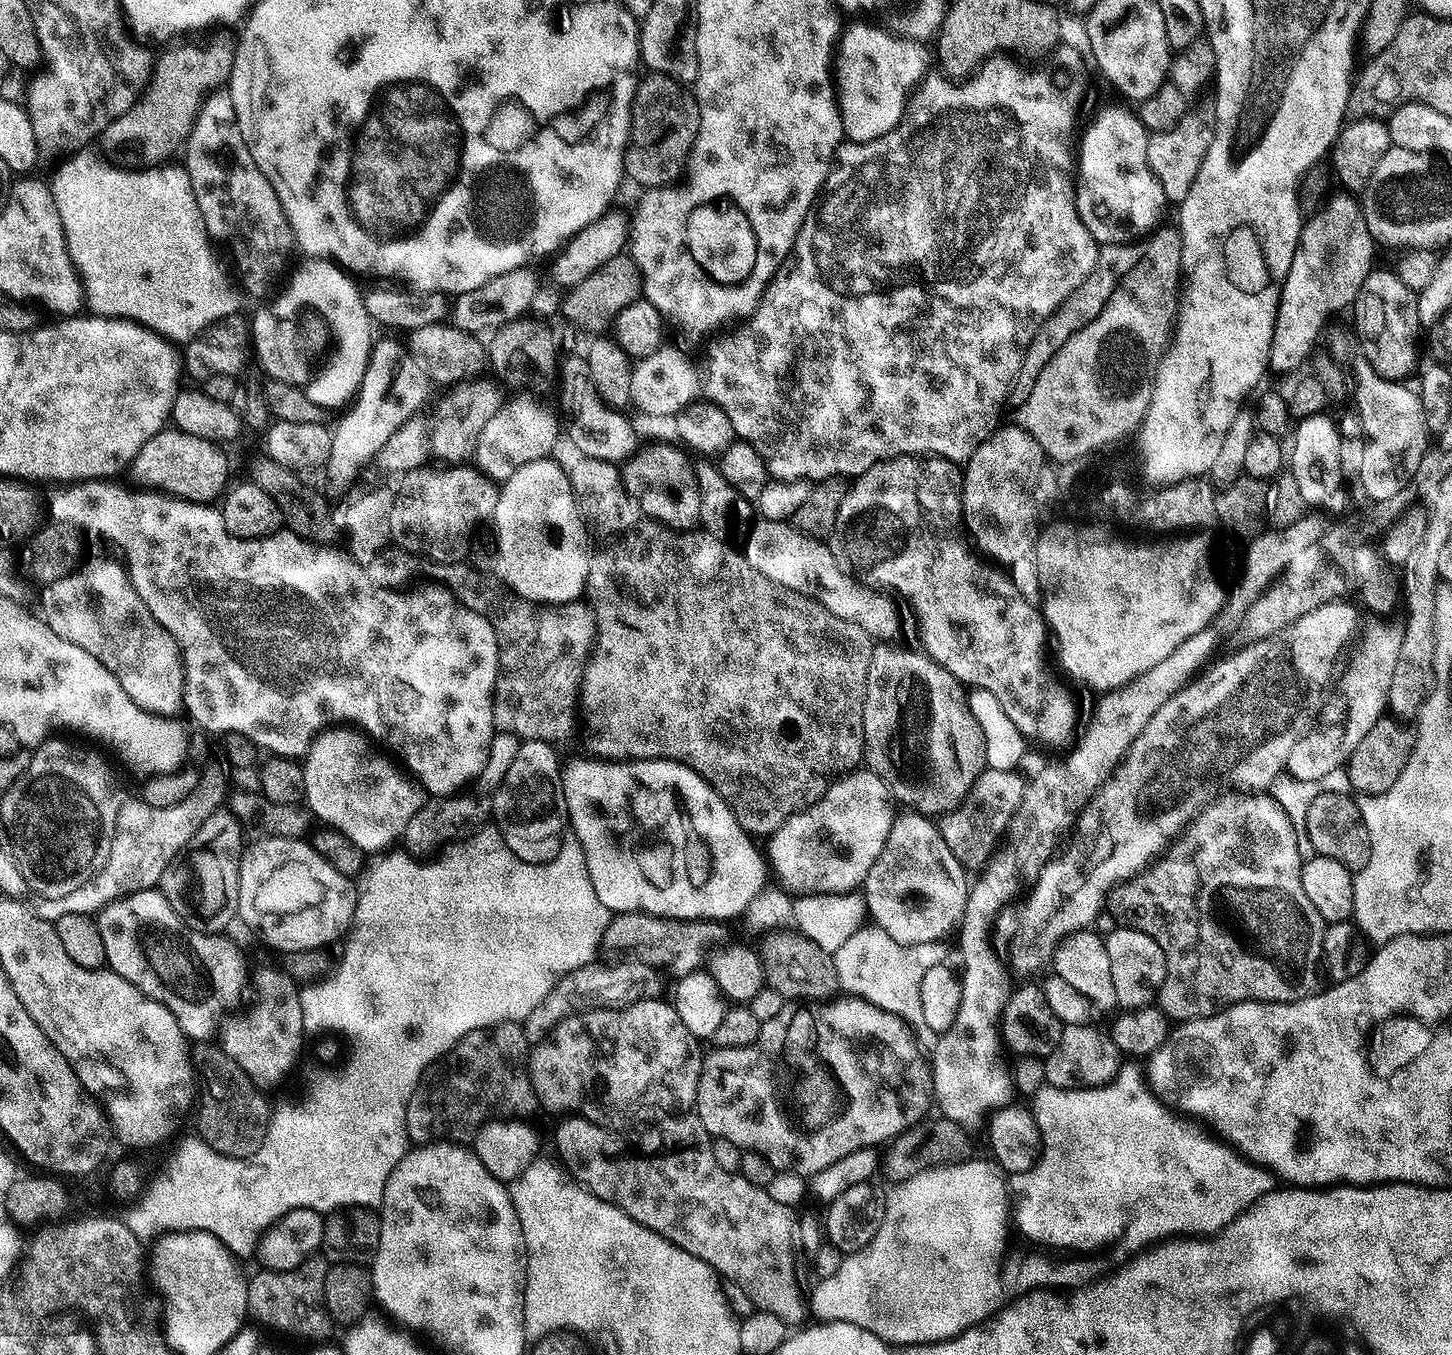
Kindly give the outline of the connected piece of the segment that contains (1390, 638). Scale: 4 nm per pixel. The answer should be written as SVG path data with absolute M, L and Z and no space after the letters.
M1390 624L1369 626L1360 646L1360 657L1349 664L1344 677L1343 674L1339 677L1338 687L1331 699L1325 703L1314 731L1294 742L1294 750L1290 750L1286 765L1289 775L1302 782L1317 783L1326 779L1335 768L1343 769L1347 765L1358 749L1358 744L1385 715L1384 707L1389 707L1391 678L1394 675L1394 666L1397 665L1398 652L1402 647L1402 638L1399 627L1393 628Z

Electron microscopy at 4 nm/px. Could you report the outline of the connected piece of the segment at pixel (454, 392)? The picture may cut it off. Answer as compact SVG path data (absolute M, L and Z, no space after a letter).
M485 378L464 380L451 385L448 392L436 404L432 412L430 427L428 430L428 447L431 455L437 456L440 462L448 466L460 466L464 460L476 451L476 439L482 434L482 426L494 418L496 411L502 407L500 392Z

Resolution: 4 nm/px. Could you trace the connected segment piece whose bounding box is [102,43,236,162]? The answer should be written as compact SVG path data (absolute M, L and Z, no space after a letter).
M184 44L176 53L164 52L155 59L152 75L142 93L134 102L132 108L125 108L124 113L115 120L111 120L104 127L102 139L112 148L120 148L123 144L129 144L132 148L137 148L142 155L152 162L164 162L176 151L187 145L190 134L194 130L194 124L200 114L200 108L204 105L212 92L221 91L227 85L232 76L234 66L235 47L229 44Z

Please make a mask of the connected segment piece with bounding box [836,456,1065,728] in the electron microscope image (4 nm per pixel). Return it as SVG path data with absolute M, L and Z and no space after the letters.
M896 456L892 460L880 461L879 464L851 481L850 487L842 498L842 506L838 510L836 523L842 532L844 528L844 552L848 555L846 564L865 589L881 588L884 592L897 592L912 607L912 612L916 615L916 624L920 627L921 645L919 644L919 647L926 655L935 664L942 665L947 672L954 674L954 678L961 684L990 690L990 694L994 694L994 698L998 698L998 702L1002 702L1002 710L1006 710L1006 714L1010 714L1010 722L1014 722L1014 726L1020 728L1020 716L1036 716L1036 712L1028 712L1028 708L1032 708L1032 700L1036 700L1036 696L1044 696L1044 700L1052 700L1052 696L1060 696L1060 700L1064 700L1065 689L1060 684L1054 684L1048 680L1040 684L1040 679L1046 676L1046 669L1040 662L1040 654L1046 647L1046 640L1041 636L1032 636L1032 624L1028 624L1028 632L1020 632L1020 608L1029 608L1031 606L1029 602L1022 598L1012 585L1012 581L999 567L987 568L983 564L985 561L977 555L972 556L967 546L964 545L964 540L960 537L960 520L962 521L960 494L958 468L953 461L919 456Z

